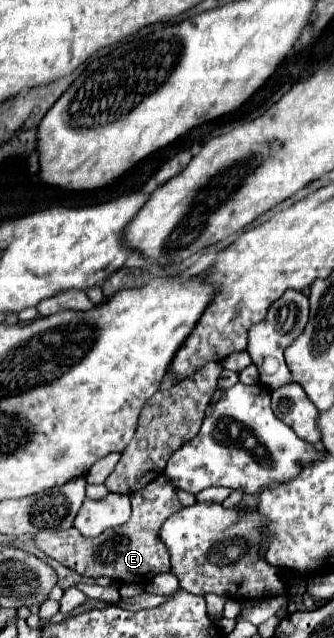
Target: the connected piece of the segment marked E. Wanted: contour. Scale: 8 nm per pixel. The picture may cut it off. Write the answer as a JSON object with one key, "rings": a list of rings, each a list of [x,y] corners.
{"rings":[[[159,475],[141,491],[131,493],[131,519],[119,527],[103,531],[99,537],[83,537],[75,527],[67,531],[39,531],[35,535],[35,547],[39,547],[47,557],[59,561],[61,565],[77,571],[87,577],[111,577],[121,583],[137,583],[145,585],[155,575],[169,571],[169,555],[167,547],[159,539],[159,527],[165,519],[169,519],[175,511],[183,509],[177,489],[165,475]]]}

